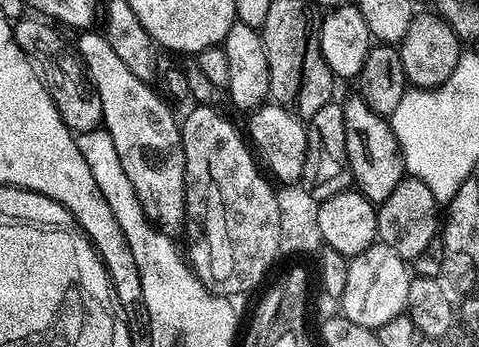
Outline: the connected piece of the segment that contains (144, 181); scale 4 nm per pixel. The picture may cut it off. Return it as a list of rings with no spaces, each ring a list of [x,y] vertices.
[[[82,32],[77,35],[76,53],[82,59],[82,64],[88,71],[90,83],[93,84],[95,92],[102,101],[102,126],[116,143],[120,164],[124,167],[128,180],[132,180],[132,188],[136,188],[136,196],[140,196],[140,204],[148,220],[163,232],[175,232],[174,230],[181,228],[182,221],[186,218],[186,202],[188,203],[186,161],[179,119],[177,117],[174,119],[173,112],[162,103],[163,95],[161,93],[158,95],[151,83],[132,76],[124,60],[120,60],[120,56],[112,52],[112,44],[108,44],[105,33],[94,33]]]

